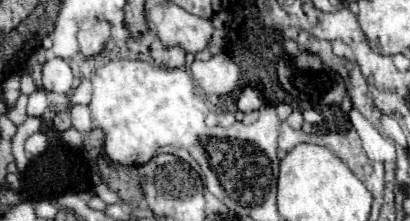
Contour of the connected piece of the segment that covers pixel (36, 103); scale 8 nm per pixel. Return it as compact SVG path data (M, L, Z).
M36 90L36 92L28 98L28 116L42 116L46 108L48 108L46 94L40 92L40 90Z

